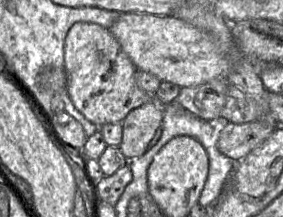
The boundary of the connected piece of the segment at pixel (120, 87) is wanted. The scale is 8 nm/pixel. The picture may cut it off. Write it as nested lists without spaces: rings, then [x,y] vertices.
[[[77,22],[69,29],[64,44],[67,92],[76,109],[97,127],[121,123],[134,108],[154,100],[135,82],[135,65],[110,32],[95,23]]]

